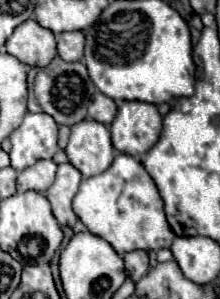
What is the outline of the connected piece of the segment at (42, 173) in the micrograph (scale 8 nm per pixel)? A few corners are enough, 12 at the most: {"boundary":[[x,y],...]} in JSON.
{"boundary":[[39,160],[21,170],[17,192],[43,194],[53,184],[57,164]]}

